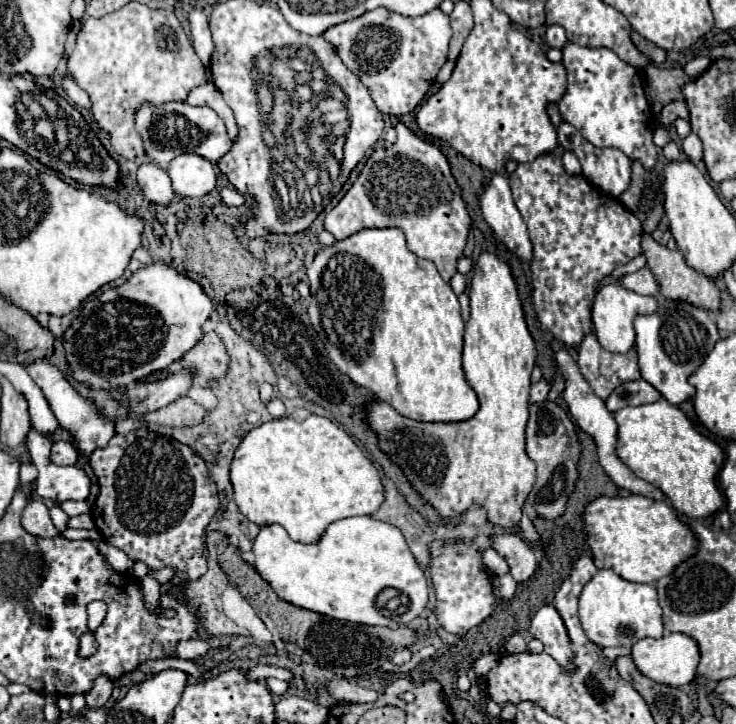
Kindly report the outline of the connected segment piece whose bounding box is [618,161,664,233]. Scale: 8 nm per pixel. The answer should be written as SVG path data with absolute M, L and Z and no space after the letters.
M632 161L630 185L628 185L628 189L618 199L620 199L620 203L624 207L628 207L628 211L632 211L642 221L642 227L644 227L646 233L652 233L658 227L658 223L660 223L662 215L664 215L664 193L660 189L658 175L654 171L646 171L640 161Z

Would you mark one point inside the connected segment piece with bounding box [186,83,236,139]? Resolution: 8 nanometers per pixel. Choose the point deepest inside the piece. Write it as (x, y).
(206, 94)

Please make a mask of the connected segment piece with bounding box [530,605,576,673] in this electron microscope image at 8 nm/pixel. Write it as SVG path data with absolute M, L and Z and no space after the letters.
M544 605L532 619L530 625L532 637L540 639L544 643L544 651L552 655L562 669L568 673L574 673L574 651L570 649L570 637L566 631L566 625L560 617L560 613L554 609L554 605Z

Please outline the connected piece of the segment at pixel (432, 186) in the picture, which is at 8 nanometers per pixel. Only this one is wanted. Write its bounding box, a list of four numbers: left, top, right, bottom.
[324,125,472,281]

